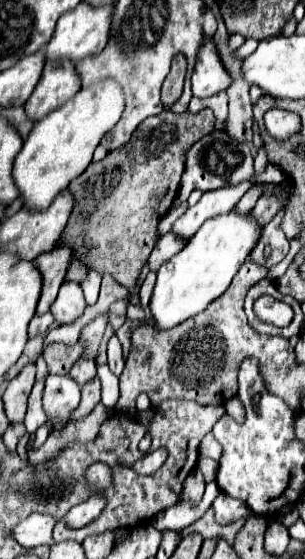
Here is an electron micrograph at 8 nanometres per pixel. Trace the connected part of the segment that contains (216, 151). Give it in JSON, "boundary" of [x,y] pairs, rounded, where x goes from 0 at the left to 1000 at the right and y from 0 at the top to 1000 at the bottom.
{"boundary":[[[702,234],[702,238],[675,242],[669,249],[656,249],[649,256],[630,259],[630,267],[616,270],[610,281],[616,281],[616,295],[610,295],[610,306],[597,313],[577,367],[603,363],[636,338],[695,342],[695,338],[721,338],[741,331],[780,331],[780,327],[793,327],[833,313],[826,267],[813,263],[807,252],[774,252],[748,238]]]}

